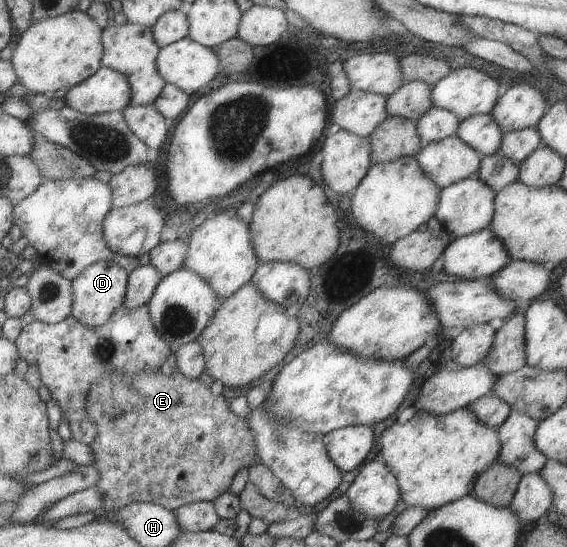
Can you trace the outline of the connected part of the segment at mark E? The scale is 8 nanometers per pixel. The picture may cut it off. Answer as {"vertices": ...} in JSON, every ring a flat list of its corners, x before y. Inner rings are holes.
{"vertices":[[162,369,145,371,133,375,127,375,121,372,104,375,103,378,90,387,86,401,86,410,88,411,88,416,96,425,96,438,90,446,95,452,96,462,94,465,100,471,100,478,95,486,104,495,104,510,122,508,131,502,153,502,174,511,178,507,193,502,213,502,216,497,228,491,231,481,237,475,238,471,241,471,243,467,251,469,253,466,261,463,256,450,256,441,249,427,248,420,231,412,227,401,222,395,213,395,210,387,200,382,198,378,189,379,178,369,172,375]]}

